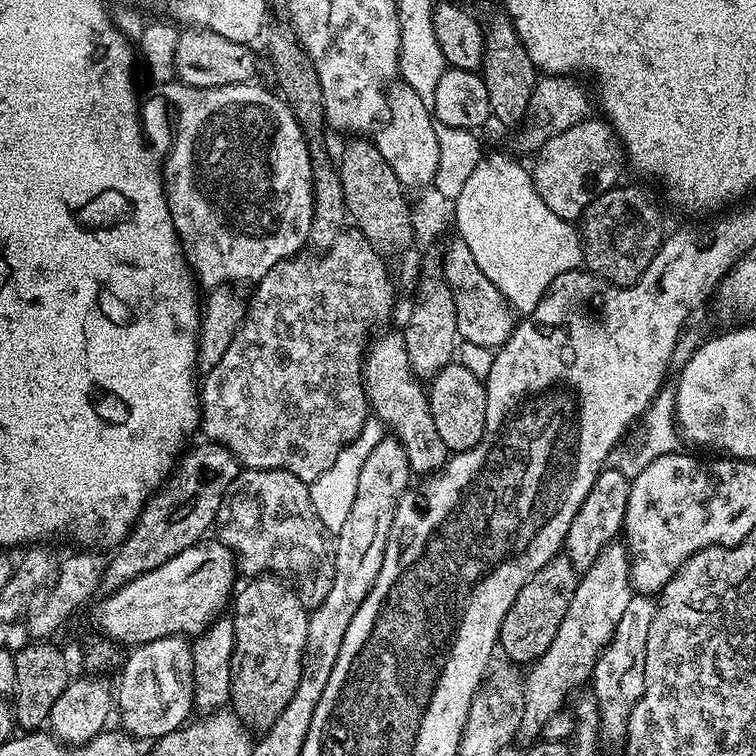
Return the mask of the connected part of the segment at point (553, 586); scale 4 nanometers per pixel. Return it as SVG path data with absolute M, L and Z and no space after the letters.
M557 554L518 590L518 596L502 618L498 641L499 651L504 651L509 661L518 666L528 666L548 649L566 614L577 579L578 569L570 562L570 558Z

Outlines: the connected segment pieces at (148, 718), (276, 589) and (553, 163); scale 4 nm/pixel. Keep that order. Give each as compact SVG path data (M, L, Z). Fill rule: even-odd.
M179 634L137 644L129 652L132 653L120 672L120 688L118 684L114 692L114 704L124 723L121 724L123 731L139 741L155 742L183 728L193 715L192 645Z
M265 574L249 579L246 583L248 585L241 592L239 589L235 593L234 605L230 610L234 622L230 708L253 729L266 730L274 722L274 718L278 718L278 714L286 708L286 702L294 694L302 670L309 609L304 608L295 587L288 582L283 584L282 581L284 580L276 574Z
M585 118L579 124L571 124L566 130L554 134L544 141L544 145L535 153L536 161L530 164L532 182L536 187L537 194L541 196L554 214L571 222L582 215L584 208L591 203L597 193L615 188L620 180L618 179L620 176L620 160L622 164L620 142L607 122L600 118L592 119Z

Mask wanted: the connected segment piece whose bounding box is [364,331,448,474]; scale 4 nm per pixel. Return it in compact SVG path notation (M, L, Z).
M399 331L375 336L371 337L364 358L364 393L368 396L371 411L375 419L385 429L390 430L391 435L406 450L408 466L413 473L434 472L444 465L448 447L446 442L442 442L442 438L438 438L438 429L430 414L425 385L412 372L404 338Z

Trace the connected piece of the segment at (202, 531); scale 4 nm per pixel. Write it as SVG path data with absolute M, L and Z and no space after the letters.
M203 443L197 448L189 447L181 455L172 469L172 475L164 481L159 491L148 497L131 532L115 545L116 553L107 557L100 579L100 588L105 593L115 592L126 582L142 574L150 574L150 570L158 570L162 562L170 562L174 554L182 554L182 550L194 546L209 535L215 525L223 495L242 471L242 465L224 445Z

